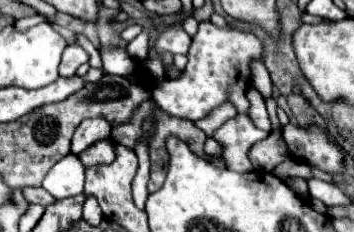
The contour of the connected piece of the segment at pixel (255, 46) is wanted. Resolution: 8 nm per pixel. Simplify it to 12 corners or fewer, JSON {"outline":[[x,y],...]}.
{"outline":[[198,24],[188,66],[152,98],[192,122],[224,102],[248,110],[252,32]]}

